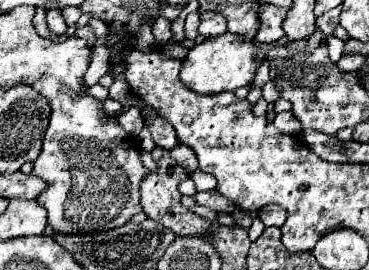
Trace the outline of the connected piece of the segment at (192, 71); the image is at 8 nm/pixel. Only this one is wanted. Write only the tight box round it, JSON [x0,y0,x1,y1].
[180,32,258,94]

